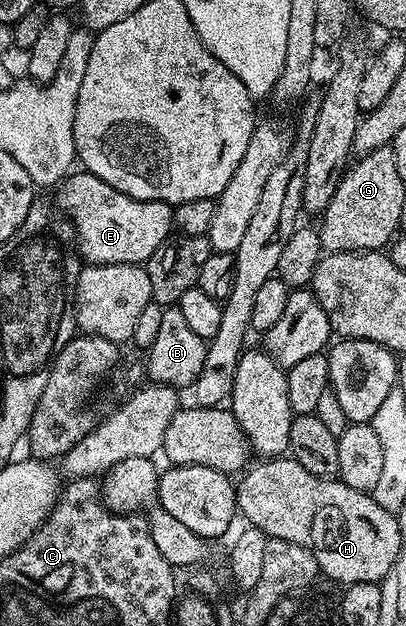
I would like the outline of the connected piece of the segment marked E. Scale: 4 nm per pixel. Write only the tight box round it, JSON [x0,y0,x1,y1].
[56,169,174,265]

